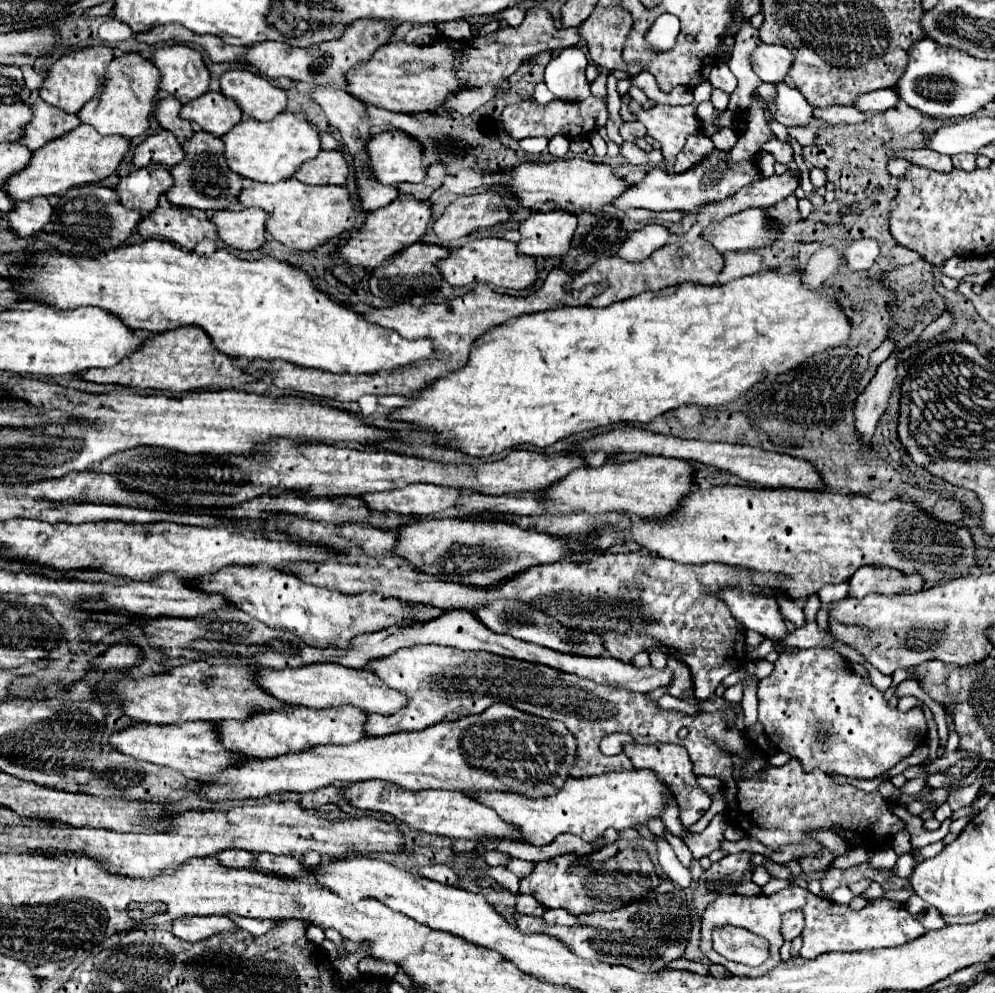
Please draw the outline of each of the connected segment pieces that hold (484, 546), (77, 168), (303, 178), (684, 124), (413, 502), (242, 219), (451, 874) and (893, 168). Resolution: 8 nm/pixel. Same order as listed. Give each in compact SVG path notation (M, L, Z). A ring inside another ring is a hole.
M422 518L400 530L396 554L410 560L414 568L436 574L442 580L462 580L462 584L494 584L494 580L502 580L502 576L510 576L510 572L522 572L522 568L528 568L530 564L548 564L564 558L566 540L554 540L554 536L546 536L544 532L538 534L522 530L506 522L470 522L466 518Z
M80 124L76 130L68 132L58 140L46 144L34 152L30 160L30 168L24 168L20 176L10 180L10 196L14 200L32 200L36 196L50 196L66 192L68 188L82 186L82 184L96 184L116 172L122 158L130 150L130 138L126 136L102 136L90 124Z
M322 150L314 160L302 164L296 178L304 184L346 184L350 174L350 164L342 152Z
M704 82L704 84L700 84L698 88L694 88L694 90L692 90L694 102L688 104L688 106L660 106L660 104L656 104L656 106L652 106L652 108L646 110L646 108L642 108L642 104L638 104L634 98L630 100L628 108L634 112L636 120L640 120L640 122L646 126L648 134L662 144L662 154L664 154L664 160L666 160L666 168L668 168L668 170L672 170L678 152L684 148L686 136L688 136L688 134L702 134L702 124L700 124L700 120L698 120L698 116L696 116L696 108L698 108L698 104L710 100L710 90L712 90L710 82Z
M410 484L408 488L400 488L394 492L370 492L364 494L362 498L366 500L366 504L370 504L370 508L380 512L428 516L452 508L462 494L464 494L462 488L448 488L436 484Z
M260 208L218 210L212 216L222 242L244 252L258 250L262 244L266 244L268 218L268 212Z
M448 866L420 868L420 874L430 878L430 880L438 880L438 882L444 882L444 884L450 884L450 886L458 886L458 882L460 882L460 876L452 868L448 868Z
M904 158L890 160L890 164L888 164L888 172L890 172L892 176L904 176L904 174L908 172L906 168L910 168L910 162L908 162L908 160L904 160Z

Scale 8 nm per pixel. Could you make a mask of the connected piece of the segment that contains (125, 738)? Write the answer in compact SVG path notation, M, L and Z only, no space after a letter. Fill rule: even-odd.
M196 720L186 724L168 724L168 726L156 726L156 724L132 724L130 728L116 732L116 736L110 740L112 746L124 754L130 754L134 758L148 760L158 766L168 766L180 772L192 772L198 776L212 776L220 774L230 768L234 756L230 750L224 748L218 724L212 720Z

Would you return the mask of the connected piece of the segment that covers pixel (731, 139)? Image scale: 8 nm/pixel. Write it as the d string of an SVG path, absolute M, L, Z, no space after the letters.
M722 128L722 130L718 130L718 132L712 136L712 142L714 142L714 146L716 146L718 150L728 150L728 148L734 146L734 142L736 142L736 132L734 132L732 128Z

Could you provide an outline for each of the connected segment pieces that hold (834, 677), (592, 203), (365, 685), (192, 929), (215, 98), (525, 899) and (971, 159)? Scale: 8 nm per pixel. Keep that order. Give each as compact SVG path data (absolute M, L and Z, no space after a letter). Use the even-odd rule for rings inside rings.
M808 648L798 650L798 654L780 654L772 674L758 682L758 704L758 722L768 740L780 752L796 756L806 772L818 768L826 774L834 772L848 778L876 778L910 756L926 742L928 734L928 724L920 708L908 712L890 708L884 694L876 690L870 680L854 674L850 664L832 648Z
M570 158L570 160L554 160L548 164L530 164L522 162L514 166L512 170L506 170L508 180L504 182L514 196L518 196L524 204L524 208L534 208L536 202L556 202L556 208L568 208L568 202L576 210L588 210L588 212L600 212L604 206L612 206L612 202L632 188L626 180L614 174L614 170L608 164L582 160L582 158Z
M310 664L294 670L260 670L258 672L258 682L262 688L266 688L272 696L276 696L282 702L298 704L298 706L308 706L308 708L342 708L342 706L354 706L364 712L376 712L382 716L390 716L400 712L406 704L408 698L406 694L388 688L384 680L374 676L370 670L354 670L346 666L336 666L336 664Z
M186 916L172 924L172 934L188 942L204 940L222 932L234 934L238 930L240 926L232 922L228 916Z
M206 92L206 96L186 102L180 116L200 124L200 128L206 132L224 136L242 120L242 110L222 92Z
M520 894L518 896L518 902L516 902L516 908L520 914L528 914L528 916L542 916L544 914L544 906L538 904L538 900L534 900L534 896L530 894Z
M958 154L952 158L954 168L964 170L964 172L972 172L976 168L976 156L974 154Z

